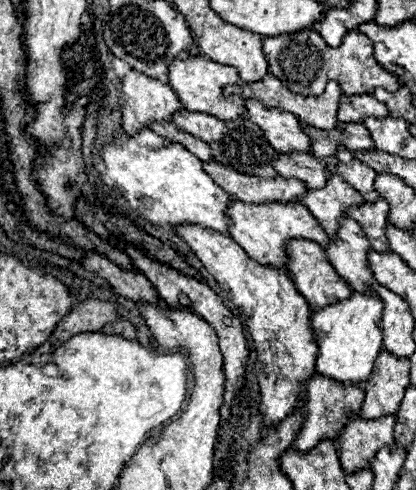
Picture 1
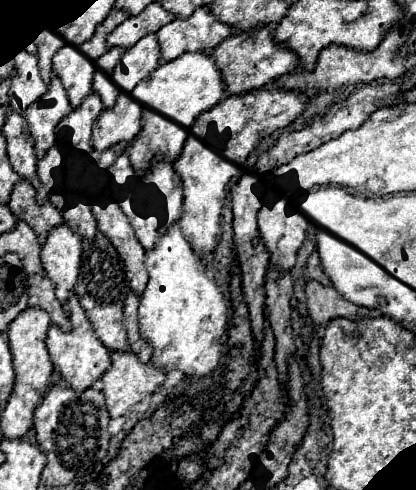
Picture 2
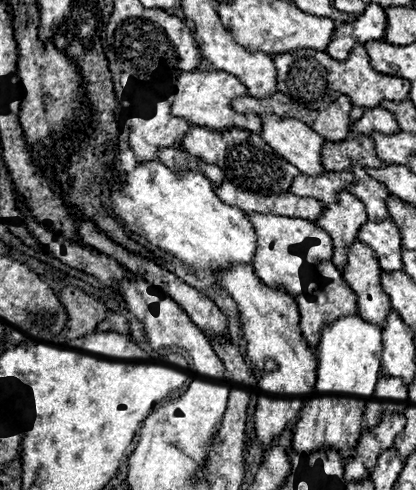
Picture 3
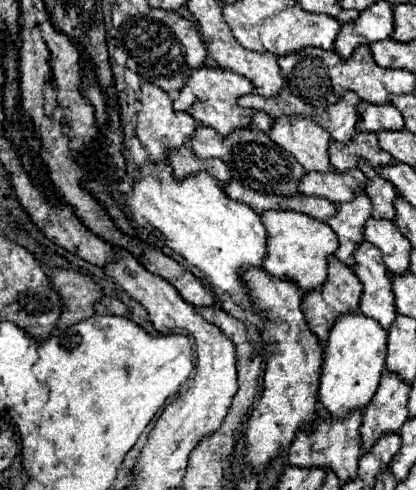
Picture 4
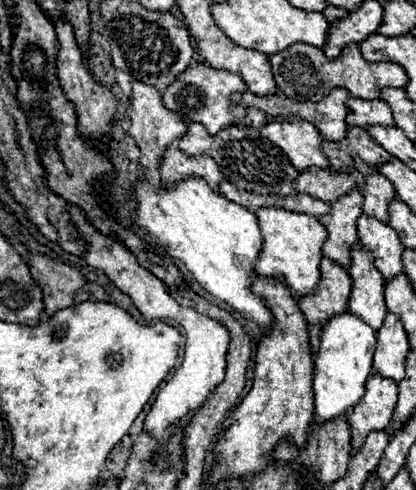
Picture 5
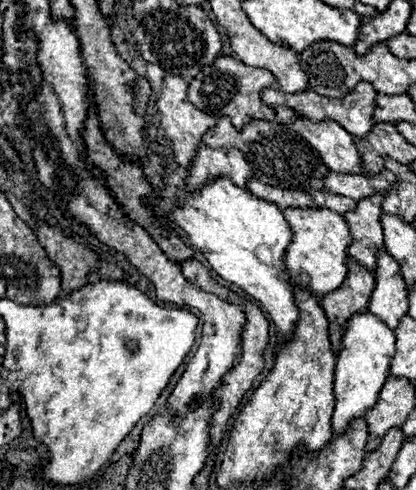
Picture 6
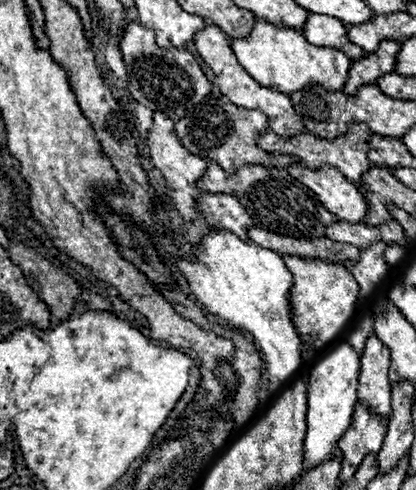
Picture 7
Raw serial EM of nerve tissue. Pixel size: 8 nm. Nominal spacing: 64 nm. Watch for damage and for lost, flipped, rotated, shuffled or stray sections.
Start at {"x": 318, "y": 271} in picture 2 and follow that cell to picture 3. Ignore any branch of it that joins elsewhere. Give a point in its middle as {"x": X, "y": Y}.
{"x": 116, "y": 323}

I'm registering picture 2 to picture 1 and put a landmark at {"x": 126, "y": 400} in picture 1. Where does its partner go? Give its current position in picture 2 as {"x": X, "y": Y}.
{"x": 360, "y": 233}

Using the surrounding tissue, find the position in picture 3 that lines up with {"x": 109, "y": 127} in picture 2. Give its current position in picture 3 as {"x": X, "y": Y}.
{"x": 358, "y": 258}

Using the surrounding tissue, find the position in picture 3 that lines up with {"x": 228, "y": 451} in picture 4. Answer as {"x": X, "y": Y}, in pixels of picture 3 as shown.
{"x": 231, "y": 439}

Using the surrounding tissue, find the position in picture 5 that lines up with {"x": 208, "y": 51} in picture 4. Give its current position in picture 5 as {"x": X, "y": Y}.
{"x": 194, "y": 45}

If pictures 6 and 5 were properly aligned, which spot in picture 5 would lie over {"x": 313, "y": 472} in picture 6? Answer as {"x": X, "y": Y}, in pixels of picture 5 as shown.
{"x": 298, "y": 480}

